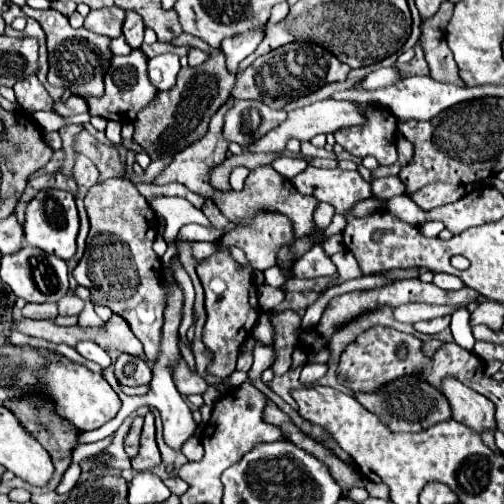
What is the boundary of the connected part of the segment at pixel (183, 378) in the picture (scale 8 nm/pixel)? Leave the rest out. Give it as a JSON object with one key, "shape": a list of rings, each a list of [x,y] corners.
{"shape":[[[180,364],[176,368],[176,376],[174,376],[174,384],[178,388],[178,392],[182,396],[190,396],[190,394],[204,394],[206,388],[208,388],[208,382],[200,376],[200,374],[194,374],[188,364]]]}

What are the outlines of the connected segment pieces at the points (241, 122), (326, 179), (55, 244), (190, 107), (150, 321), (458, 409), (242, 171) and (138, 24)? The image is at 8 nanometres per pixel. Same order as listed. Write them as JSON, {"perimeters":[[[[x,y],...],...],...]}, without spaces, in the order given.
{"perimeters":[[[[232,100],[230,110],[224,116],[224,138],[236,142],[242,148],[264,138],[272,128],[286,120],[284,110],[272,110],[258,100]]],[[[308,166],[292,178],[292,184],[300,194],[310,194],[332,204],[338,214],[348,212],[354,202],[372,196],[370,184],[358,172],[344,172],[338,168],[322,170]]],[[[40,190],[28,204],[24,220],[24,238],[28,244],[42,248],[48,254],[70,260],[76,254],[76,236],[80,230],[80,218],[76,210],[74,196],[62,190]]],[[[183,32],[171,44],[197,47],[209,56],[204,64],[196,68],[182,68],[176,86],[168,92],[158,92],[158,96],[138,114],[134,122],[134,142],[140,144],[152,160],[158,160],[160,156],[164,156],[164,152],[176,154],[200,140],[208,130],[210,116],[214,116],[216,110],[230,98],[230,90],[236,80],[232,74],[228,74],[224,66],[224,54],[199,38]]],[[[108,178],[94,184],[84,204],[90,218],[90,234],[86,252],[72,274],[80,286],[92,290],[94,302],[126,318],[136,338],[144,344],[146,358],[152,360],[158,354],[164,312],[164,294],[160,290],[162,266],[152,248],[158,234],[158,218],[128,178]]],[[[446,378],[444,396],[448,398],[448,402],[452,406],[452,418],[456,422],[466,424],[468,428],[472,428],[478,434],[484,430],[496,430],[496,420],[494,420],[496,408],[482,394],[466,388],[456,378]]],[[[244,166],[235,167],[232,170],[229,183],[233,190],[240,191],[243,189],[245,179],[248,176],[248,172],[250,172],[250,170]]],[[[126,12],[124,36],[126,36],[126,42],[128,42],[132,48],[140,48],[140,46],[142,46],[142,38],[144,38],[144,22],[142,22],[140,14],[136,14],[136,12]]]]}

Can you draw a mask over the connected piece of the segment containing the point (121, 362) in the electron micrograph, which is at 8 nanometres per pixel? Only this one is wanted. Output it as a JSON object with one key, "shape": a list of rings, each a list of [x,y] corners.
{"shape":[[[122,354],[116,360],[114,374],[118,382],[124,386],[142,386],[142,384],[148,384],[152,378],[152,370],[148,362],[142,360],[140,356],[130,356],[130,354]]]}

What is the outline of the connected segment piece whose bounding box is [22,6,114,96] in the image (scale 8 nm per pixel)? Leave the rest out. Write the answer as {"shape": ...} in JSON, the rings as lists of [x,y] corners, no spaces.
{"shape":[[[22,6],[22,12],[26,16],[32,16],[42,30],[46,32],[46,48],[48,48],[48,82],[52,86],[64,88],[70,94],[76,96],[102,96],[104,94],[104,76],[110,68],[112,52],[110,52],[110,40],[106,36],[96,36],[94,32],[88,32],[88,28],[72,28],[68,24],[68,18],[56,10],[34,10],[30,6]]]}

